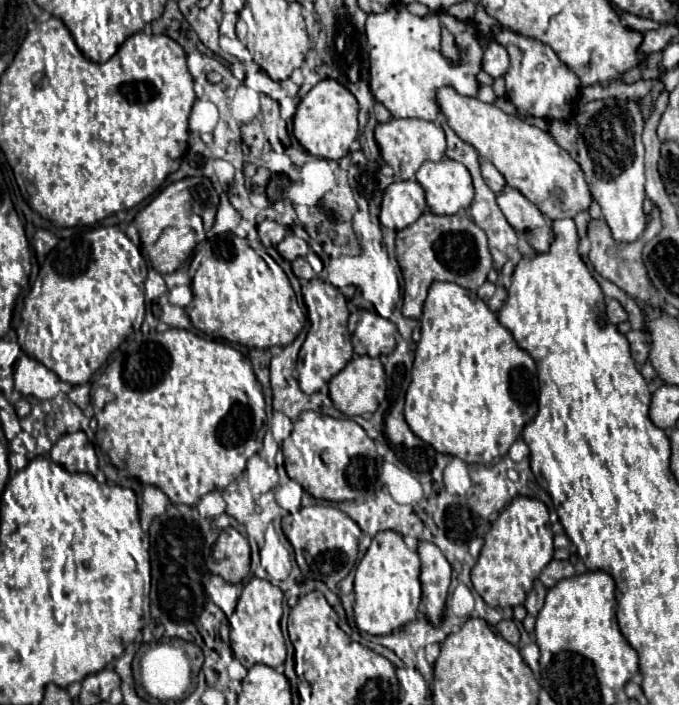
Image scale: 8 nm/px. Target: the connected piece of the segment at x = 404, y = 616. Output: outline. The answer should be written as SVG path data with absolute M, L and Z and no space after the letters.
M383 530L375 534L369 550L357 564L355 572L353 610L357 628L375 636L383 636L415 620L421 602L419 574L421 574L419 554L407 548L401 534L393 530Z

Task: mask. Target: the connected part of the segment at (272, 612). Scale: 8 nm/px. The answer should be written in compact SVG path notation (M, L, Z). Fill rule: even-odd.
M251 578L245 584L236 609L228 618L233 654L245 668L251 668L255 664L277 668L279 664L285 662L285 640L279 628L281 604L283 604L283 592L271 582L261 580L261 578Z

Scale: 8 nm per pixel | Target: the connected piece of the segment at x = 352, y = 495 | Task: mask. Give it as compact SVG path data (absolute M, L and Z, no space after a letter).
M307 410L299 414L293 424L293 432L287 442L282 443L281 450L285 454L287 475L319 500L359 500L373 490L379 478L379 456L375 442L353 420L337 420Z

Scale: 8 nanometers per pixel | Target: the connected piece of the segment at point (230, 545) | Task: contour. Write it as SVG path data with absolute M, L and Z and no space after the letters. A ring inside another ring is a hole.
M235 528L221 530L211 560L207 568L221 576L225 582L239 584L249 574L249 562L251 562L251 550L247 538L243 538Z

